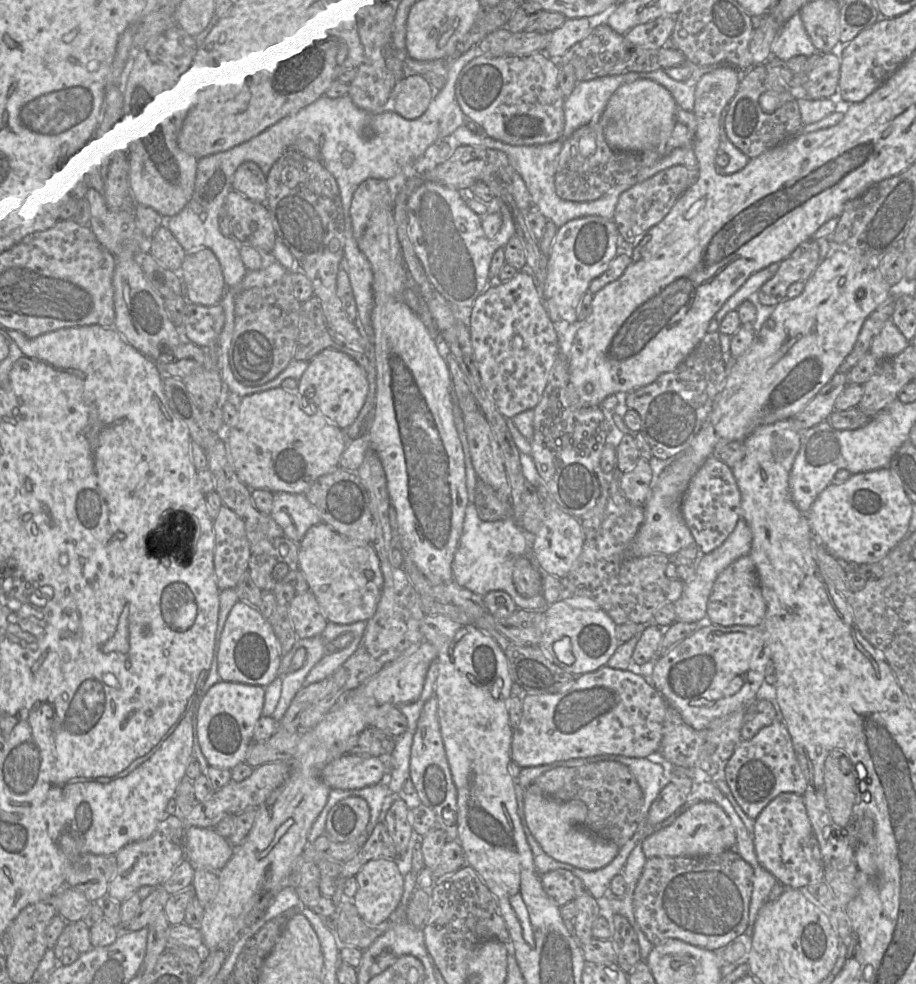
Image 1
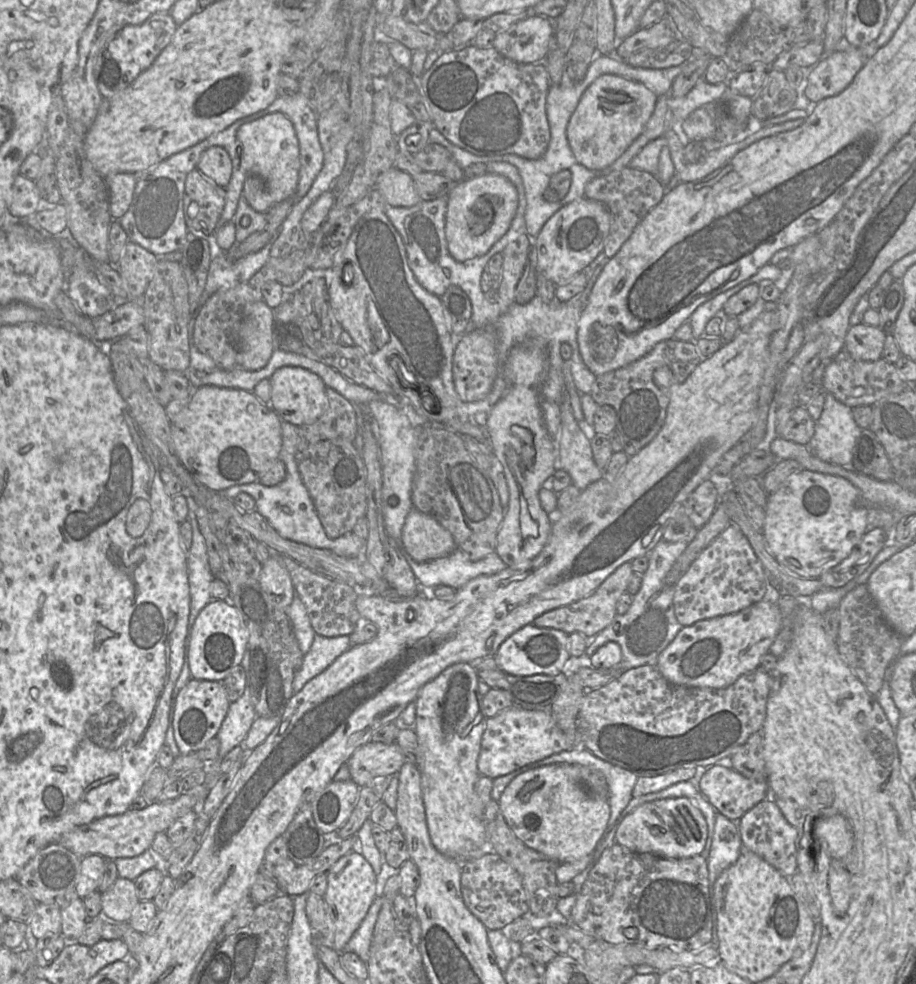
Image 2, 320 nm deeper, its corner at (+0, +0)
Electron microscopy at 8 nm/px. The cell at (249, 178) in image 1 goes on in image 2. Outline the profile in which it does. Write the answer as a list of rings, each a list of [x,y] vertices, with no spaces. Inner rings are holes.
[[[221,146],[206,149],[197,165],[205,178],[225,188],[232,174],[232,162],[228,152]]]

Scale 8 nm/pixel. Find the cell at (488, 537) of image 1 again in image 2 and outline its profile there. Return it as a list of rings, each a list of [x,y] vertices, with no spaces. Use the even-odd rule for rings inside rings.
[[[458,547],[445,557],[426,562],[405,557],[419,588],[423,589],[445,585],[457,590],[477,576],[493,575],[507,567],[495,551],[479,561],[472,561],[468,554]]]

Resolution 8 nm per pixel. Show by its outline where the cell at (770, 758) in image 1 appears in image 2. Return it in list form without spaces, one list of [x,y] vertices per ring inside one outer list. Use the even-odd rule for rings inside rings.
[[[714,764],[696,781],[701,794],[718,813],[738,822],[760,801],[770,796],[768,782],[746,778],[732,767]]]

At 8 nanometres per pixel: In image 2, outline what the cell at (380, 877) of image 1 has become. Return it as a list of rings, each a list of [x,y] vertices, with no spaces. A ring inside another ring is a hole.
[[[352,851],[342,856],[326,875],[328,886],[323,899],[332,911],[335,925],[333,949],[341,953],[377,897],[377,874],[361,853]]]

